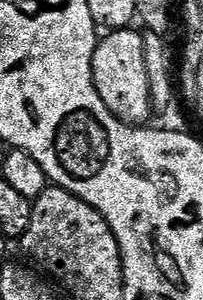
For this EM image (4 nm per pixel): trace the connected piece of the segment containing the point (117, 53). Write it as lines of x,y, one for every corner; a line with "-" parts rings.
132,28
112,30
108,36
99,41
94,50
94,62
92,63
92,77
94,86
106,102
110,111
124,121
125,124
140,126
145,123
148,115
154,112
152,95
150,94
150,82
146,74
146,58
144,57
144,36
136,33

